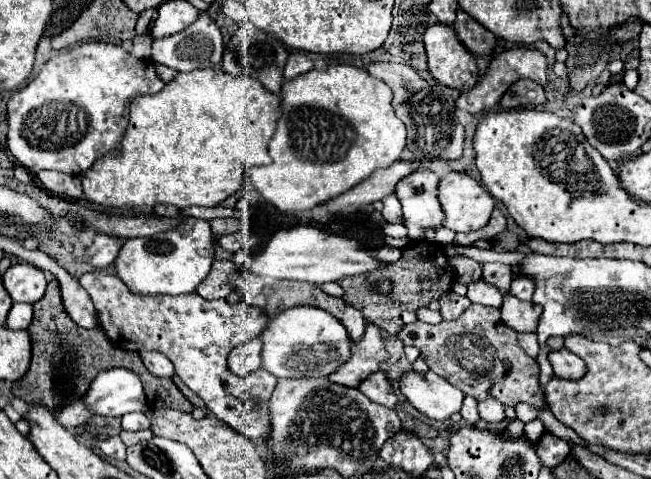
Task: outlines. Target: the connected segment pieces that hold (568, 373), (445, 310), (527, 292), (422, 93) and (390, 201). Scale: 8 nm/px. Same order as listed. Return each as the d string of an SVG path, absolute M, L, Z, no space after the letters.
M561 349L561 351L551 351L549 353L549 363L553 367L555 377L561 379L571 379L577 381L587 373L587 365L583 359L579 359L577 355L573 355L569 349Z
M449 291L449 293L441 295L441 299L439 299L439 313L445 321L459 319L469 305L471 305L471 301L467 297L459 297L453 291Z
M515 277L513 283L511 283L509 293L519 297L519 299L529 301L533 297L533 293L535 293L535 279L533 277Z
M371 63L367 67L367 73L375 79L381 79L387 83L393 91L393 107L397 117L407 125L407 149L415 155L419 161L447 161L447 159L459 159L463 153L463 125L455 117L455 107L449 105L441 91L433 85L429 85L425 79L419 77L419 73L401 63Z
M391 193L391 195L387 195L385 199L383 199L383 217L385 217L385 221L389 221L389 223L401 223L401 203L399 203L399 199L397 199L397 195L395 193Z

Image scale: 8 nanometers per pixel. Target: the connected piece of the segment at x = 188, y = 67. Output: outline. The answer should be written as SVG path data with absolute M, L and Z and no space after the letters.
M203 11L201 17L189 25L185 31L175 33L171 37L165 37L161 41L153 41L153 61L163 63L175 71L193 71L201 67L219 67L223 55L223 43L221 43L221 31L211 21L209 13Z

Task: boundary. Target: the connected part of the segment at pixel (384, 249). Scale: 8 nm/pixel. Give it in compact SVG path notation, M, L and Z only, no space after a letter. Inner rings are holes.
M383 245L378 248L377 258L384 260L385 262L395 262L401 257L402 249Z

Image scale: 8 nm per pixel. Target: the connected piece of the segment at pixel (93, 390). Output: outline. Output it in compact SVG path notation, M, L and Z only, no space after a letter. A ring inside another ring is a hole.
M131 369L101 371L85 393L87 405L105 417L123 417L133 411L147 411L141 377Z

